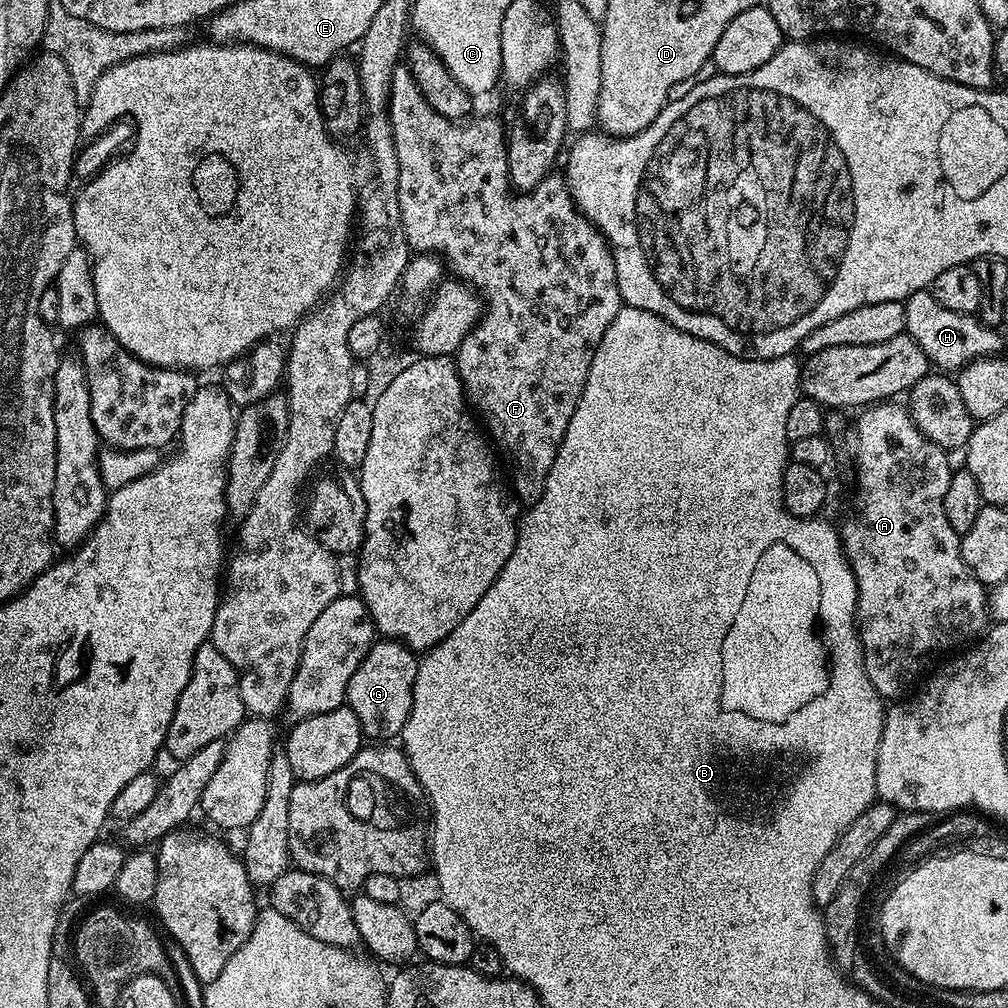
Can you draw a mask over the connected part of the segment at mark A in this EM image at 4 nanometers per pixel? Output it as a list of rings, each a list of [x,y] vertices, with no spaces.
[[[877,402],[865,407],[863,411],[857,415],[861,416],[857,418],[856,424],[854,420],[854,432],[856,428],[857,468],[856,517],[854,517],[853,520],[846,521],[844,528],[842,527],[844,554],[848,557],[848,565],[852,568],[852,573],[856,579],[857,597],[854,616],[858,621],[860,647],[864,650],[866,678],[870,678],[874,690],[881,698],[889,698],[888,696],[896,696],[892,698],[903,697],[905,695],[905,693],[903,694],[904,687],[912,683],[915,685],[917,681],[933,667],[931,664],[934,663],[943,652],[948,652],[951,648],[956,647],[956,649],[959,649],[969,642],[975,641],[990,624],[989,589],[978,578],[974,578],[974,574],[966,566],[966,562],[962,556],[962,550],[960,549],[961,533],[956,532],[954,526],[950,526],[950,521],[946,518],[946,506],[944,505],[946,502],[946,486],[950,486],[950,478],[954,471],[953,465],[948,465],[949,453],[945,451],[945,449],[939,448],[934,442],[930,442],[930,438],[922,435],[918,430],[918,426],[912,420],[912,415],[909,414],[907,407],[905,407],[903,403],[896,403],[900,402]]]

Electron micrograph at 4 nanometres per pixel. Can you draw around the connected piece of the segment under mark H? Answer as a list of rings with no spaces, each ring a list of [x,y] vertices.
[[[925,290],[910,294],[904,301],[906,326],[905,333],[926,354],[929,365],[940,370],[959,370],[972,360],[981,360],[983,356],[997,355],[1004,340],[995,328],[988,328],[975,315],[958,314],[954,310],[946,310],[946,306],[938,306],[931,291]]]

